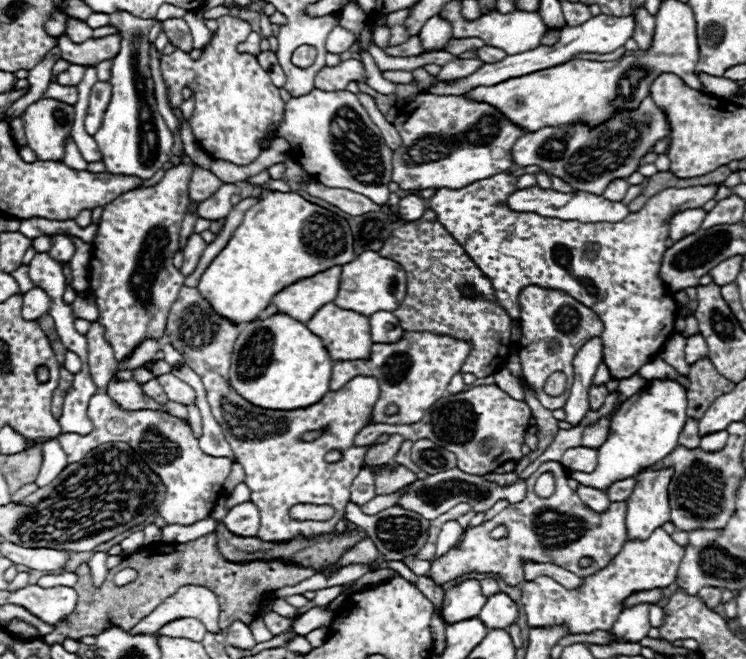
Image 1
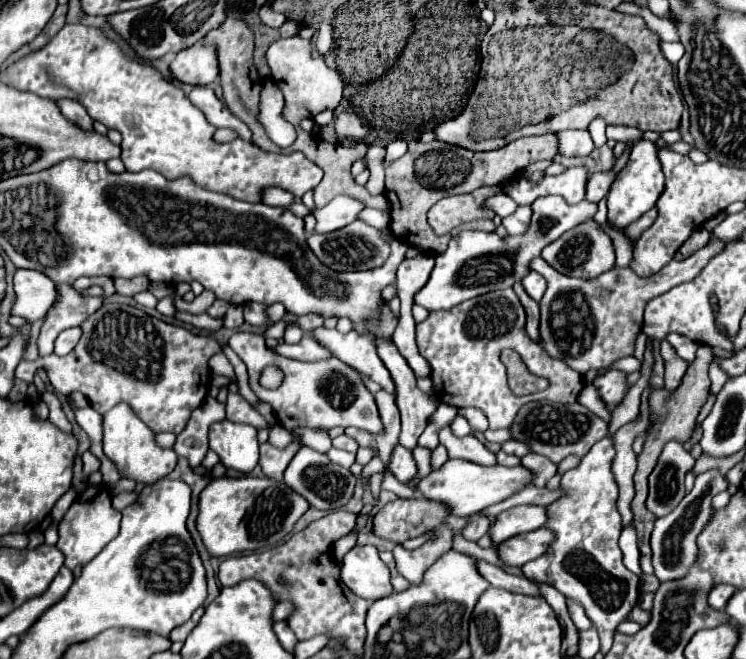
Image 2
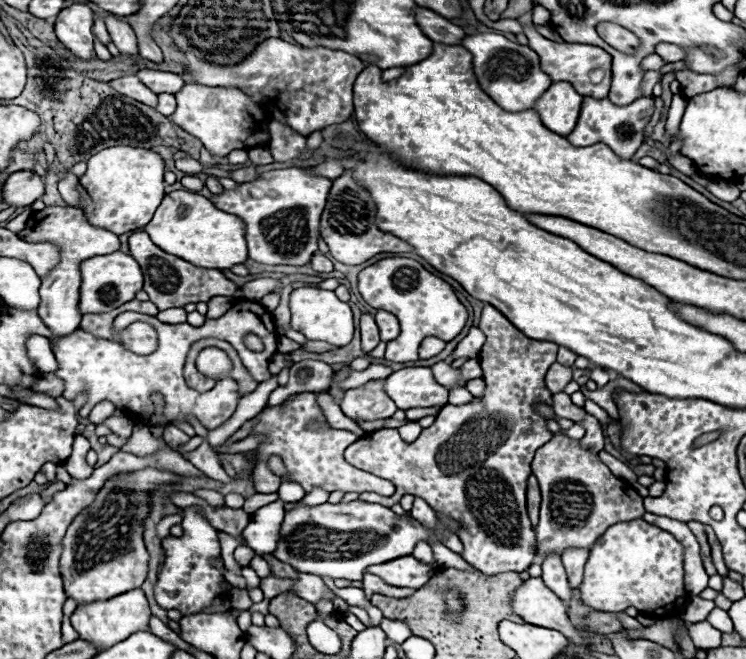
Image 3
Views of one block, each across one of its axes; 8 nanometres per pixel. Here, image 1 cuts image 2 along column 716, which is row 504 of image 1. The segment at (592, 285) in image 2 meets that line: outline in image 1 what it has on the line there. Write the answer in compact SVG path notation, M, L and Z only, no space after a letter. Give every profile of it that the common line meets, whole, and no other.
M244 502L240 506L234 506L228 512L224 524L232 534L238 534L244 538L256 536L258 528L260 528L260 512L252 502Z

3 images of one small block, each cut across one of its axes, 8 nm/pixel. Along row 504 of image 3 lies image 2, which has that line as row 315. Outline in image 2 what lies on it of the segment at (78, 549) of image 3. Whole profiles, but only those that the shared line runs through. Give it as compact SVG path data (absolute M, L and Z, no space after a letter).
M112 302L102 304L88 320L80 324L80 328L82 328L82 338L74 348L74 352L70 352L64 358L50 354L46 358L38 358L32 362L22 359L16 367L15 377L30 384L37 368L43 368L48 372L48 378L56 392L60 394L82 392L90 400L90 406L100 414L108 412L112 406L120 402L128 402L136 412L136 416L144 420L144 424L150 430L180 434L192 410L198 408L208 396L208 386L210 386L208 360L210 356L220 352L220 344L208 336L192 336L184 328L148 316L144 310L132 308L128 304L112 304Z

